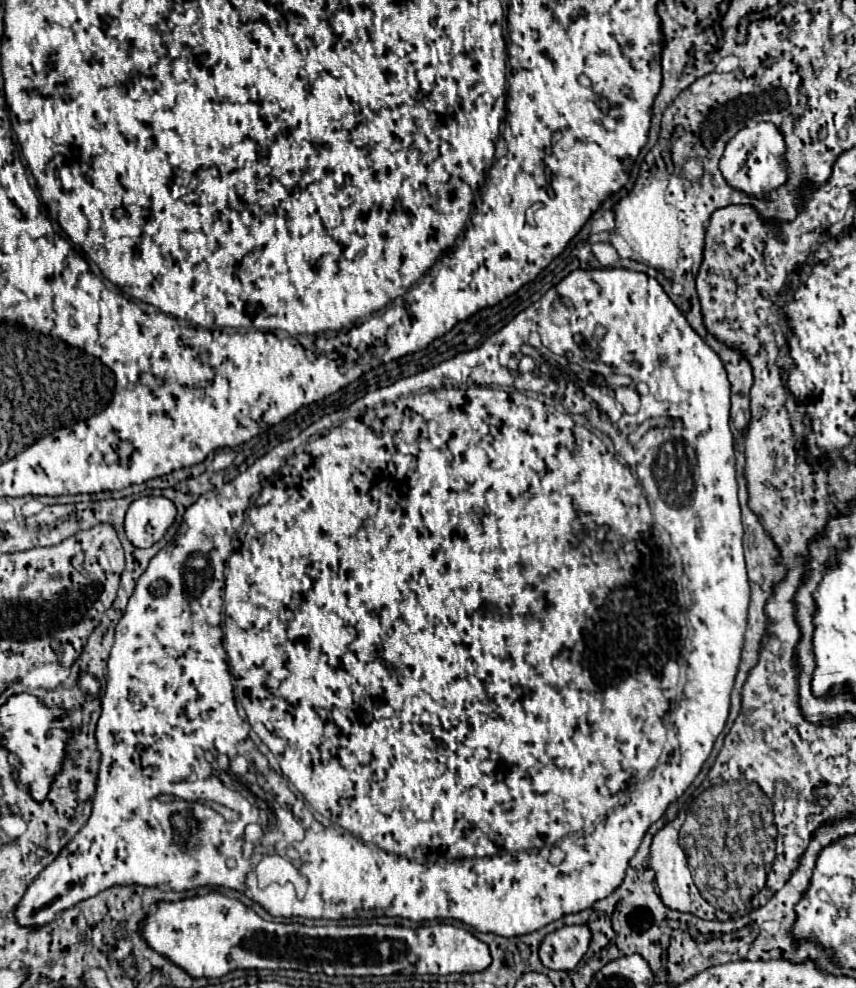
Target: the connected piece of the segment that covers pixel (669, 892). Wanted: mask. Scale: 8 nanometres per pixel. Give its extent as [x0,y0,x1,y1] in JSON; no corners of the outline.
[648,817,722,921]

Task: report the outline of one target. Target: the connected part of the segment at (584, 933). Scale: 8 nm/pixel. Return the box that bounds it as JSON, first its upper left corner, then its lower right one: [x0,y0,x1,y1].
[540,925,592,971]

